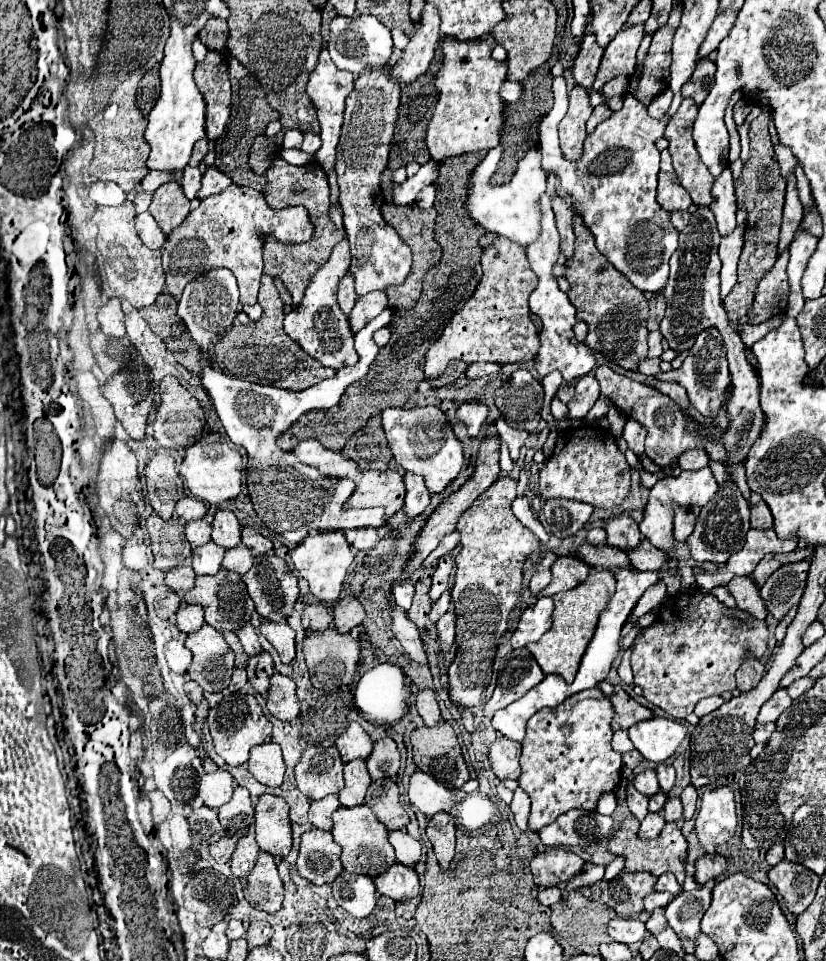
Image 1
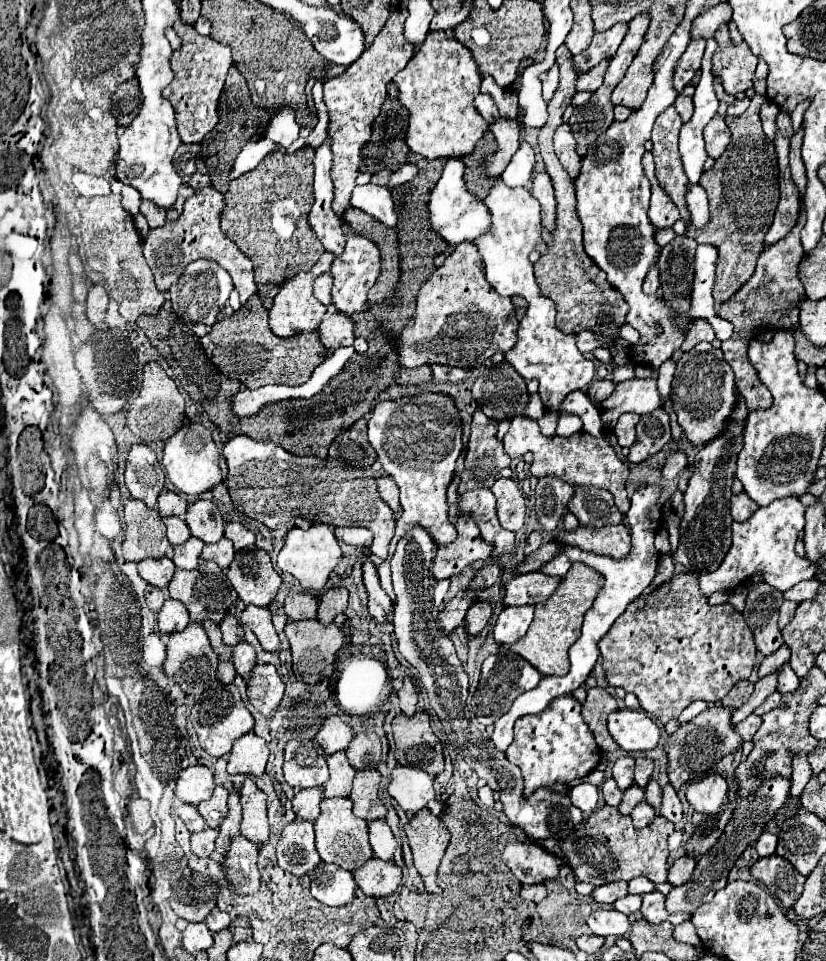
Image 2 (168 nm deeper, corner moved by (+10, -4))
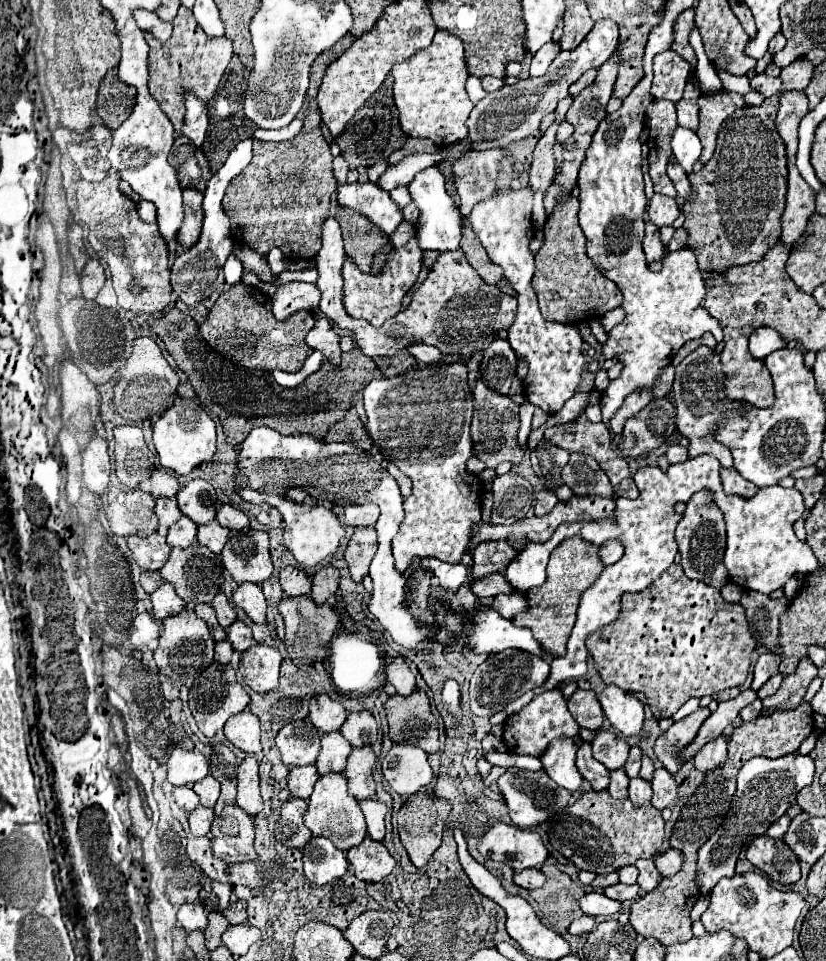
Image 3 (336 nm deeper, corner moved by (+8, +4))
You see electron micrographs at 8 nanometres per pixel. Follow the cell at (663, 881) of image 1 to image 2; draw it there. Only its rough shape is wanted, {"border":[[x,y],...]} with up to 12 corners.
{"border":[[646,877],[628,881],[632,895],[656,891]]}

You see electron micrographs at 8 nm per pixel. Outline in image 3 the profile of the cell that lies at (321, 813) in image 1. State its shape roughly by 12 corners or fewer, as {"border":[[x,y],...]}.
{"border":[[292,767],[292,797],[308,799],[318,779],[316,767]]}

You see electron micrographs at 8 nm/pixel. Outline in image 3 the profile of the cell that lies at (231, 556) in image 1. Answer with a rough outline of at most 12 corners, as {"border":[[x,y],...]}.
{"border":[[220,523],[198,525],[198,543],[220,553],[228,529]]}

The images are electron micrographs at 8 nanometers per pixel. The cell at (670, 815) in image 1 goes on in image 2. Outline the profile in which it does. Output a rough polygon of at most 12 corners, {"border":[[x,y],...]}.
{"border":[[652,779],[646,787],[646,803],[662,805],[662,789]]}

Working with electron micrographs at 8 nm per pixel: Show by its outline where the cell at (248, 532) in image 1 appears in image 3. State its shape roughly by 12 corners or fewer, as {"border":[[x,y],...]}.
{"border":[[222,505],[216,519],[226,529],[248,527],[248,517]]}

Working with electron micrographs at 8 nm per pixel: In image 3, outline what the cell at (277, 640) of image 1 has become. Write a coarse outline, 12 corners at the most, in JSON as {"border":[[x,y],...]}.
{"border":[[240,583],[234,591],[254,623],[266,621],[266,599],[260,585]]}

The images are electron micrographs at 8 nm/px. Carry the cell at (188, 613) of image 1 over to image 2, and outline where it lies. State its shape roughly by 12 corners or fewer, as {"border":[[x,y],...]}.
{"border":[[168,599],[158,611],[162,633],[184,631],[190,615],[182,603]]}

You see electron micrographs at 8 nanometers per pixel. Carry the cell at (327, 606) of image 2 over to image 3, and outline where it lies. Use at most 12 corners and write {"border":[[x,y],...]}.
{"border":[[332,565],[312,577],[310,597],[326,603],[338,589],[340,573]]}

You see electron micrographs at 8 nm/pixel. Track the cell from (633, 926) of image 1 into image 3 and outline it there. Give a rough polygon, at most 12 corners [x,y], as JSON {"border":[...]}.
{"border":[[588,889],[580,907],[584,915],[614,917],[618,901]]}

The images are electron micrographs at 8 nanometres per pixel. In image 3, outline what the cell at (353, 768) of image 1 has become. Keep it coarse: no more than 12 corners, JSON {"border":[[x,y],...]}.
{"border":[[340,731],[322,735],[316,759],[320,775],[342,773],[352,745]]}

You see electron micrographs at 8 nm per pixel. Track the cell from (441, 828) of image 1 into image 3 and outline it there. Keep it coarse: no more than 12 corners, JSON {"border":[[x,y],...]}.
{"border":[[426,791],[398,811],[398,833],[414,867],[440,847],[450,803]]}

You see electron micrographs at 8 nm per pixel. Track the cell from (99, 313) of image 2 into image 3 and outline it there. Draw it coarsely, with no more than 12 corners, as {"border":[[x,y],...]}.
{"border":[[90,259],[80,273],[80,291],[94,299],[106,281],[104,267]]}

